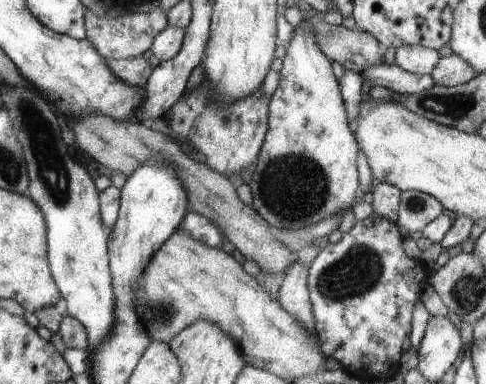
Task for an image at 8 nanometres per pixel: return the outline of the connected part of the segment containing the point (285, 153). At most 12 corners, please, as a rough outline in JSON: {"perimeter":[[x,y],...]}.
{"perimeter":[[308,20],[248,184],[272,228],[356,203],[361,146]]}

